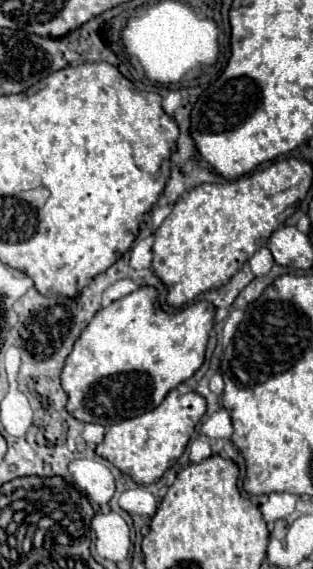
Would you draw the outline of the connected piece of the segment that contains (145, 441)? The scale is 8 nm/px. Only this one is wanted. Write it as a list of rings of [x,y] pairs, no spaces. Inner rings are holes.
[[[172,390],[158,408],[110,426],[104,440],[96,446],[96,454],[110,460],[124,474],[132,476],[134,482],[142,486],[154,484],[184,454],[190,436],[194,434],[194,428],[204,414],[206,400],[198,392],[188,390],[182,394],[180,390]]]

